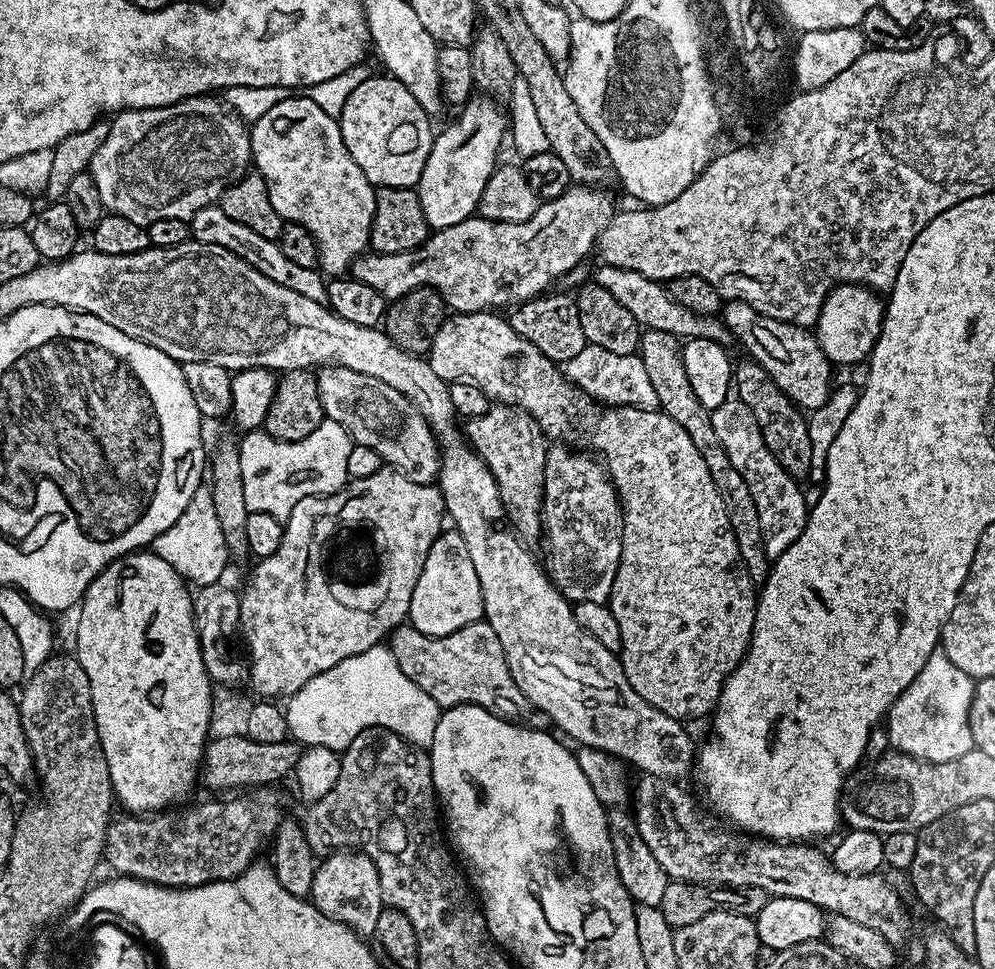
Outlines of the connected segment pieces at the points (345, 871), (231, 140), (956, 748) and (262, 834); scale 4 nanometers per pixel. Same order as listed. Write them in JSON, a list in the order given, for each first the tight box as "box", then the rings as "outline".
[{"box":[310,850,385,938],"outline":[[[363,850],[327,853],[316,865],[310,900],[318,910],[322,910],[322,914],[350,926],[365,938],[371,937],[380,909],[385,907],[384,899],[380,897],[378,870],[372,857]]]},{"box":[90,94,251,226],"outline":[[[205,94],[189,96],[170,106],[129,108],[119,113],[109,123],[106,142],[102,142],[102,147],[94,154],[90,173],[94,185],[98,186],[101,202],[111,215],[130,218],[130,222],[147,226],[158,222],[158,218],[191,221],[198,210],[213,207],[220,195],[249,171],[251,164],[249,125],[215,95]]]},{"box":[886,650,974,764],"outline":[[[937,650],[926,658],[926,664],[910,682],[910,686],[892,703],[886,717],[891,747],[897,752],[925,760],[931,764],[950,762],[962,758],[962,754],[973,751],[974,745],[968,714],[972,705],[973,677],[967,676],[943,650]]]},{"box":[103,787,282,888],"outline":[[[271,787],[255,789],[251,794],[244,794],[241,800],[208,800],[205,804],[196,804],[193,808],[189,806],[181,807],[179,810],[165,810],[163,812],[153,812],[151,814],[120,814],[108,825],[108,833],[104,838],[103,859],[109,864],[111,870],[117,876],[132,876],[135,880],[145,880],[151,884],[161,884],[167,888],[196,888],[200,884],[209,884],[219,880],[233,880],[238,874],[242,874],[257,859],[260,847],[267,845],[272,840],[276,827],[282,817],[280,811],[280,800],[275,796]]]}]

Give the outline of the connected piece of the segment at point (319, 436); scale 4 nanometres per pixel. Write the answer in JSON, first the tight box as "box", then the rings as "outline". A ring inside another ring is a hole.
{"box":[238,418,354,522],"outline":[[[325,418],[318,426],[318,430],[314,430],[314,434],[294,442],[275,440],[267,436],[263,430],[245,431],[238,441],[242,483],[245,487],[245,500],[249,512],[270,514],[284,522],[287,521],[289,514],[294,510],[294,506],[298,506],[298,502],[302,502],[302,498],[329,496],[337,492],[339,488],[344,487],[350,479],[346,470],[346,462],[350,459],[350,450],[354,441],[348,435],[348,431],[342,426],[338,426],[338,422],[333,420]]]}

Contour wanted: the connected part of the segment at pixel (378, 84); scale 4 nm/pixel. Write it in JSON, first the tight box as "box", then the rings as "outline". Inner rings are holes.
{"box":[338,74,434,188],"outline":[[[387,74],[369,75],[358,90],[346,100],[342,114],[338,117],[340,121],[340,133],[347,149],[350,150],[354,162],[358,163],[359,169],[366,174],[367,180],[373,187],[379,188],[416,188],[420,183],[422,170],[426,166],[426,158],[432,149],[434,139],[433,121],[428,113],[422,110],[418,98],[402,86],[393,76]]]}

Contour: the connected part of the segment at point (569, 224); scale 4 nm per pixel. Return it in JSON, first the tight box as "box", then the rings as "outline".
{"box":[350,186,614,314],"outline":[[[570,186],[553,200],[545,200],[530,218],[526,218],[526,222],[494,222],[487,220],[485,216],[473,214],[469,220],[458,222],[458,226],[446,226],[445,228],[433,231],[428,239],[415,248],[412,252],[399,252],[398,254],[365,254],[359,256],[350,269],[351,279],[358,282],[366,282],[366,286],[374,286],[374,290],[378,290],[378,294],[384,296],[385,301],[391,302],[402,298],[406,294],[410,294],[410,290],[415,288],[433,288],[435,292],[440,293],[445,305],[453,313],[459,314],[462,312],[483,312],[485,310],[504,310],[509,306],[515,306],[523,301],[531,300],[533,296],[541,295],[546,289],[549,289],[554,280],[567,277],[568,273],[579,269],[580,263],[587,258],[588,255],[593,255],[594,249],[597,247],[600,232],[611,222],[614,215],[614,207],[612,208],[612,200],[604,193],[605,189],[600,186]]]}

